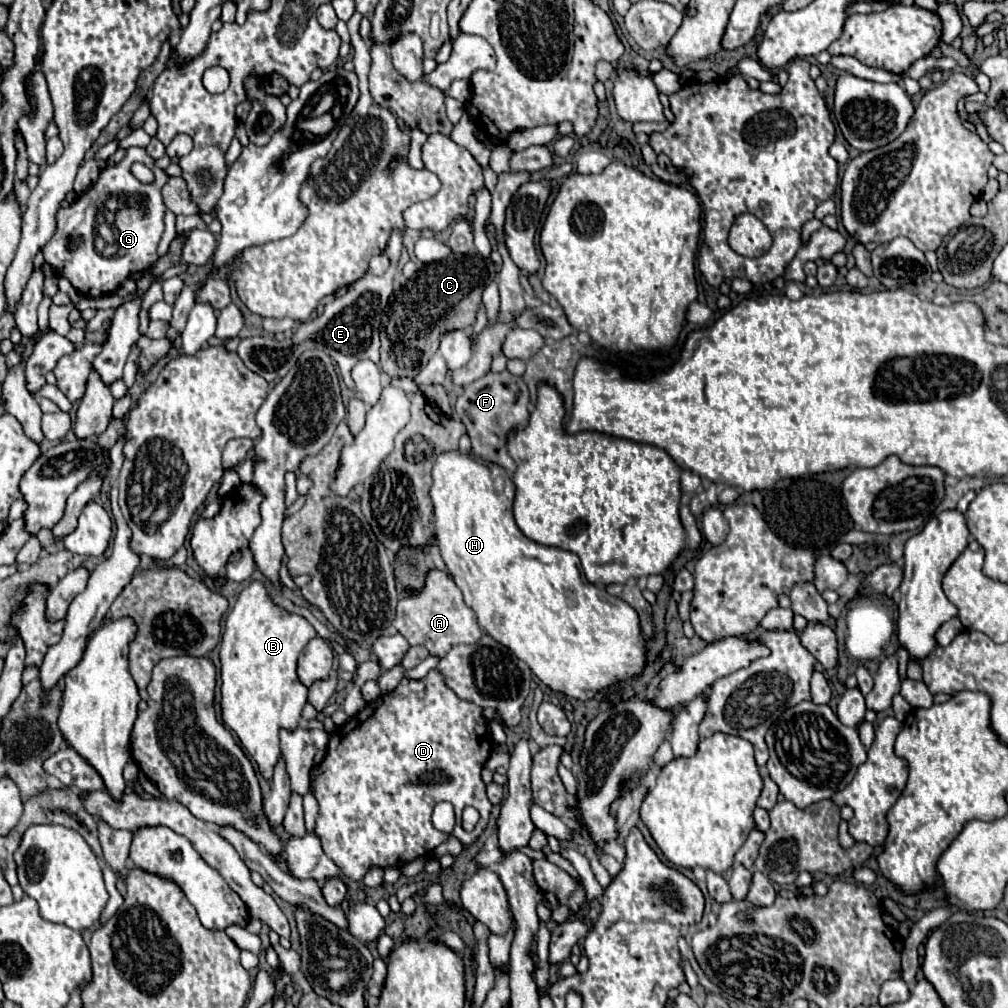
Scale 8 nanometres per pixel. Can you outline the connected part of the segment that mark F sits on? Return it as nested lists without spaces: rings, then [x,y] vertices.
[[[489,372],[477,382],[463,388],[461,396],[455,402],[455,412],[467,428],[471,438],[471,448],[483,460],[497,462],[509,474],[515,472],[515,462],[507,452],[507,438],[511,432],[519,432],[527,426],[529,420],[529,388],[521,376],[503,372]]]

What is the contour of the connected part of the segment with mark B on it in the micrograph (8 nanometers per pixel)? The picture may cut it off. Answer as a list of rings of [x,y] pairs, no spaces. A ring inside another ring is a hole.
[[[253,580],[241,590],[233,612],[225,620],[219,648],[223,722],[237,734],[241,746],[267,780],[281,754],[279,728],[293,730],[301,720],[307,686],[297,676],[297,656],[315,636],[315,628],[301,614],[273,602],[261,580]]]

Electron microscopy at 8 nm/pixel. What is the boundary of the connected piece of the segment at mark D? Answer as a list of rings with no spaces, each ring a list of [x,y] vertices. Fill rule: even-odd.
[[[431,670],[421,680],[403,678],[393,692],[367,704],[357,716],[349,718],[347,724],[339,726],[331,734],[325,760],[313,784],[315,798],[319,802],[315,830],[321,838],[325,854],[339,866],[343,876],[363,880],[365,872],[373,866],[401,868],[419,856],[429,856],[449,838],[449,834],[439,832],[431,822],[431,812],[439,802],[451,802],[455,806],[457,824],[453,836],[457,836],[465,846],[477,840],[477,836],[485,830],[493,808],[481,780],[483,764],[491,754],[491,734],[487,732],[481,712],[483,710],[473,706],[473,702],[457,698],[453,690],[443,684],[441,674]],[[467,806],[473,806],[481,814],[471,832],[467,832],[461,824],[461,816]]]

